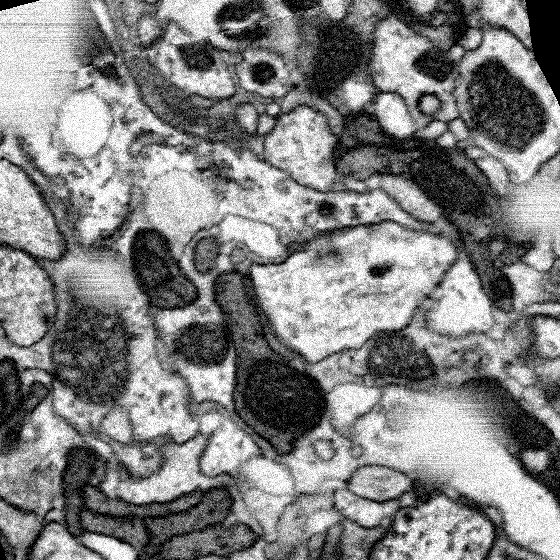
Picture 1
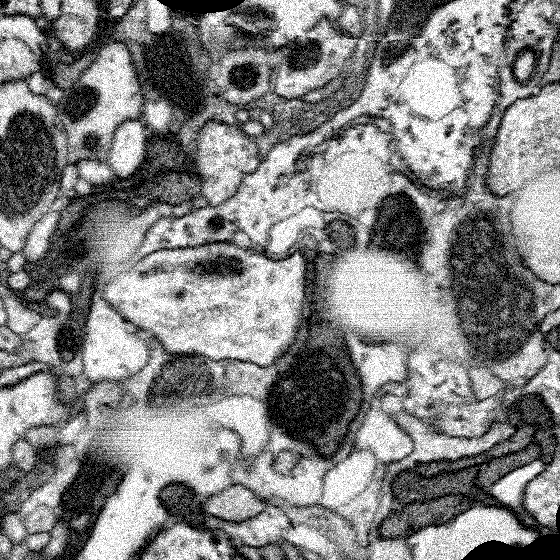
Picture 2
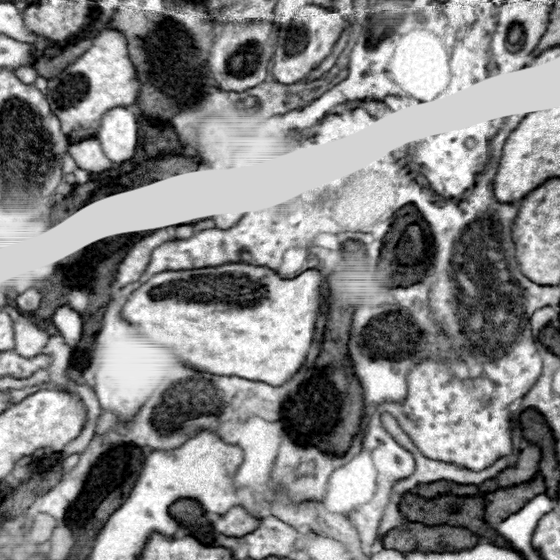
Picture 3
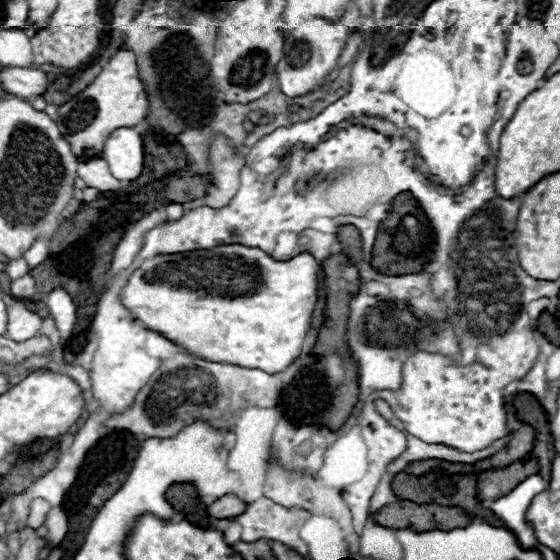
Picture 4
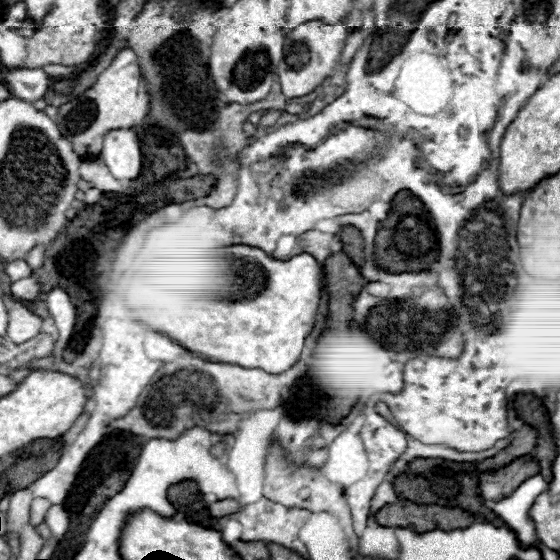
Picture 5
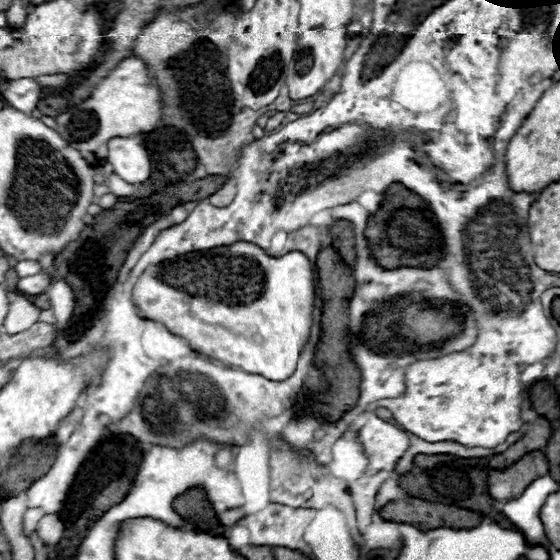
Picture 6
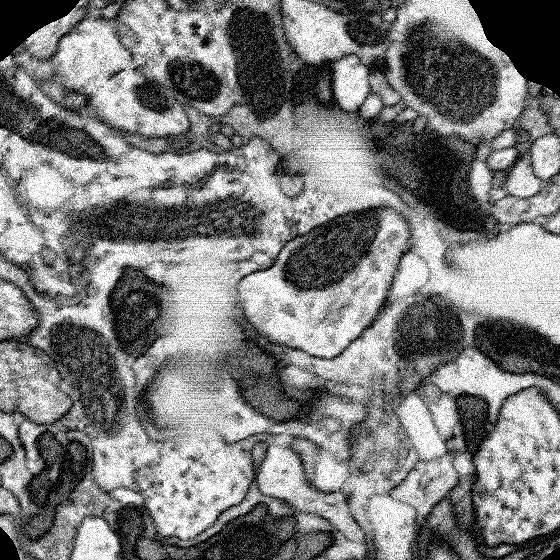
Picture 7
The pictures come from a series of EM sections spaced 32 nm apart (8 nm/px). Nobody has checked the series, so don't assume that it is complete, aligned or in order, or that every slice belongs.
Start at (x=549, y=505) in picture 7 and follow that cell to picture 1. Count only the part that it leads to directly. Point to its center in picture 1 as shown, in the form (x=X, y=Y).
(x=431, y=554)

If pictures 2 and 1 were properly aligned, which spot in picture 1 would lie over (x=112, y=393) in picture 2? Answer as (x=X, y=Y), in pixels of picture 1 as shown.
(x=470, y=351)

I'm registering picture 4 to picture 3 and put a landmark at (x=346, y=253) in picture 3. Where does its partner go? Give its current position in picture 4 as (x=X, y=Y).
(x=340, y=237)

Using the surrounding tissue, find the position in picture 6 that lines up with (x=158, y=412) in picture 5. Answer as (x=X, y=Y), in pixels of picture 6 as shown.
(x=159, y=414)

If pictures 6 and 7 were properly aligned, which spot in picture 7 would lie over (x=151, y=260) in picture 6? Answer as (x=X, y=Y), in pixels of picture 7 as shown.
(x=377, y=198)

